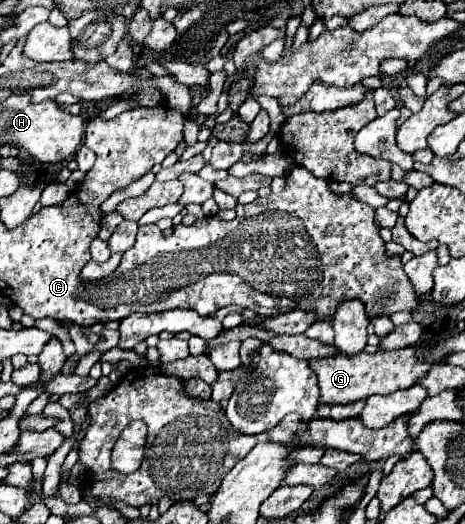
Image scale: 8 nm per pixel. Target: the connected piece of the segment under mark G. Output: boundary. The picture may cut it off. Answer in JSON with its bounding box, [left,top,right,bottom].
[308,347,430,405]

